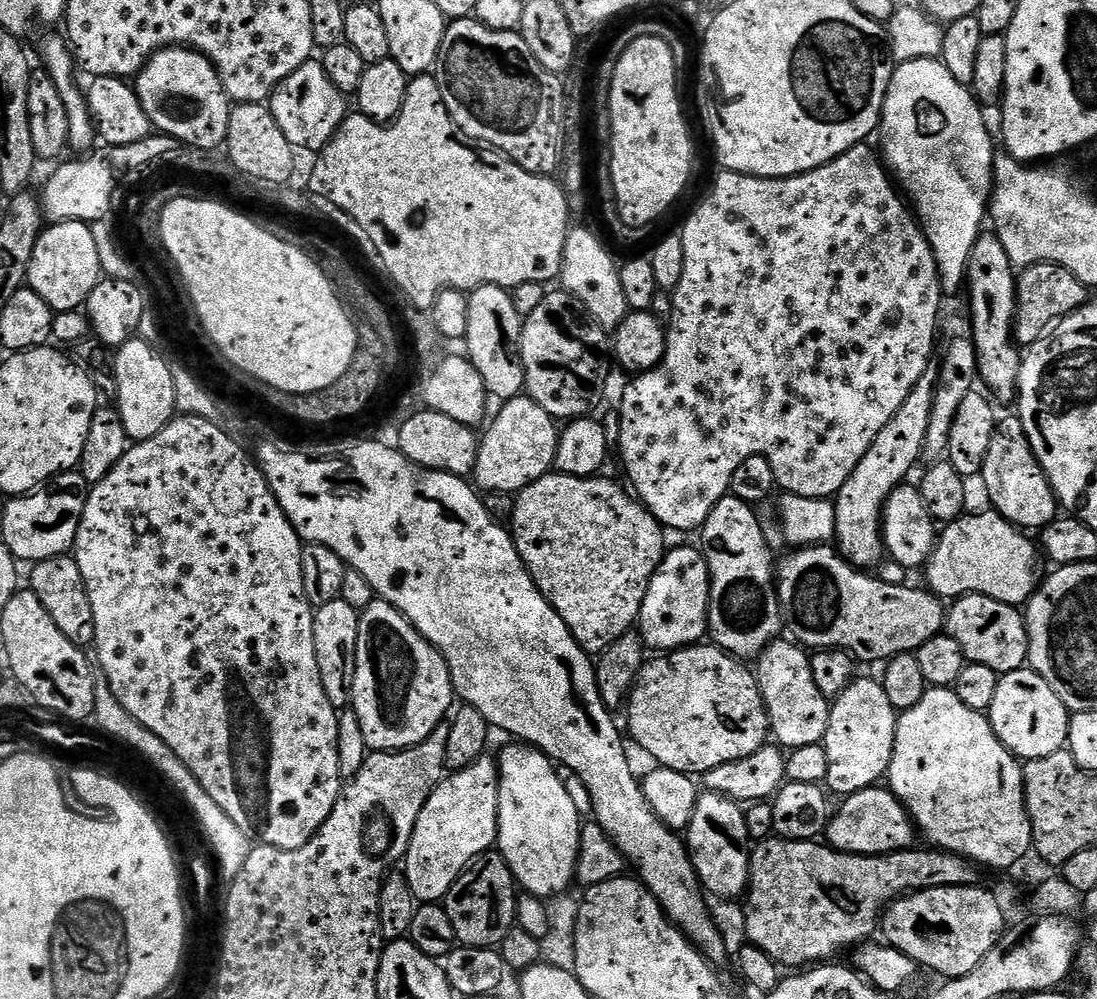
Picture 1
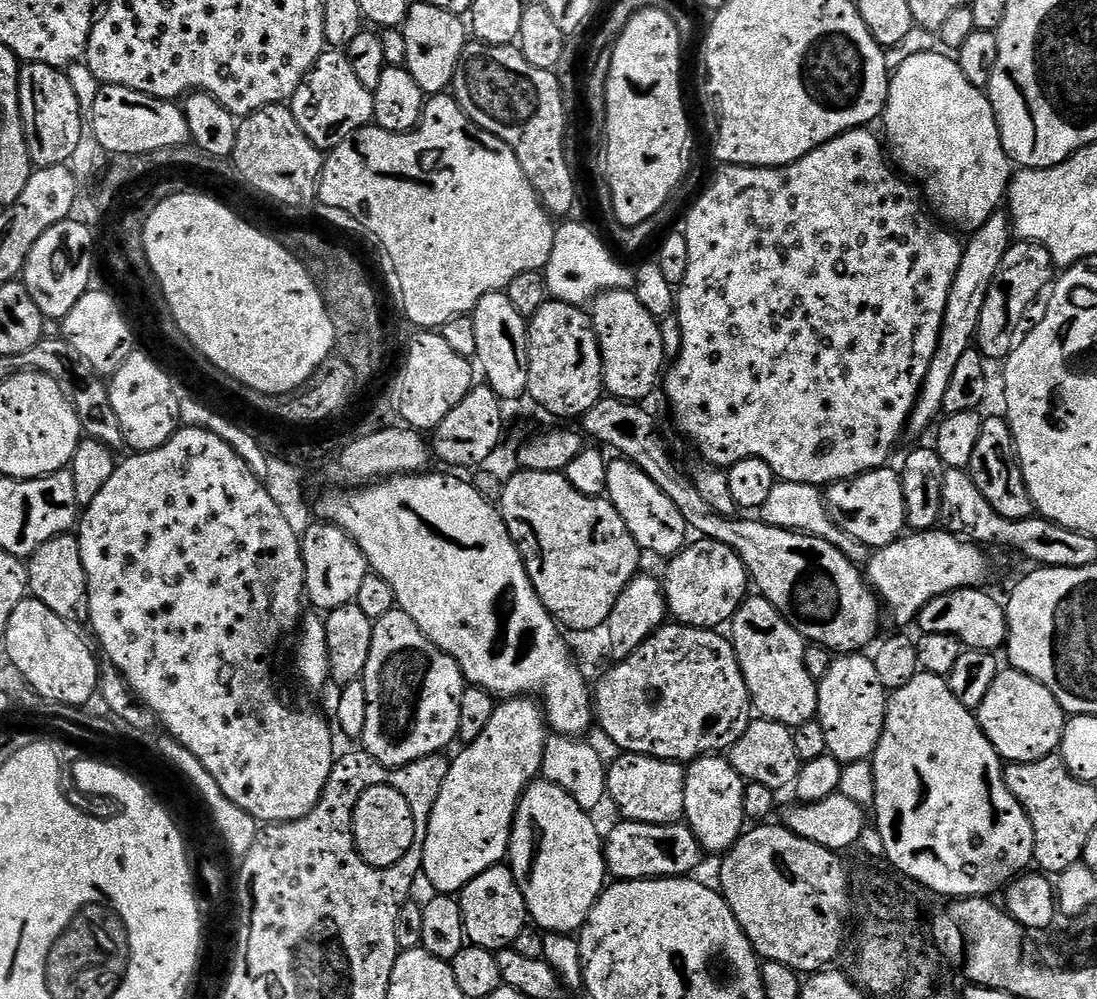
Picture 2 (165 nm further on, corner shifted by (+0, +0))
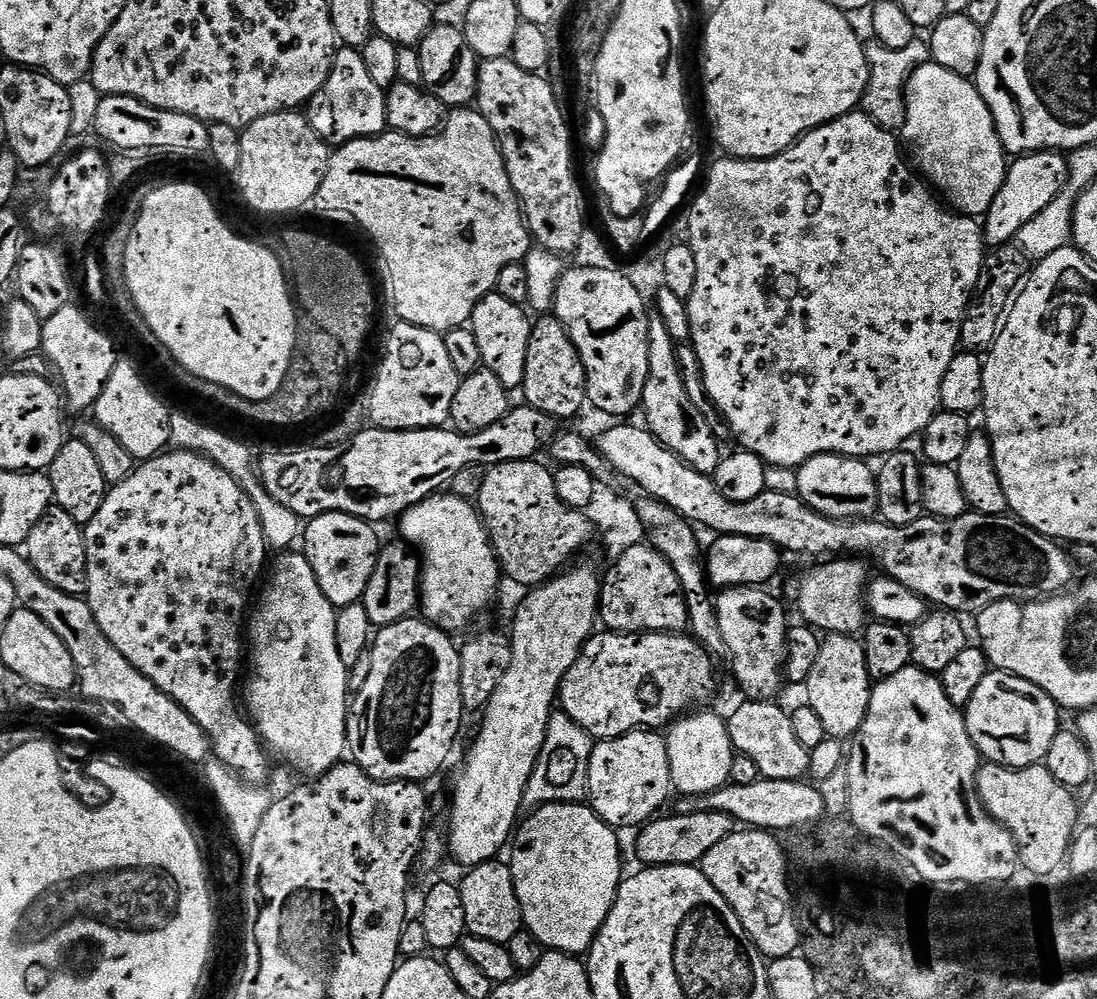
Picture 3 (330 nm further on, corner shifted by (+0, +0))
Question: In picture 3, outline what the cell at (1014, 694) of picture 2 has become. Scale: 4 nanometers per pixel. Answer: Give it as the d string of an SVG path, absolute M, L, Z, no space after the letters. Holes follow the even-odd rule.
M989 670L978 690L974 690L974 698L970 698L964 721L974 746L985 761L1005 764L1007 768L1029 768L1032 764L1047 761L1050 742L1054 742L1057 732L1062 728L1060 715L1062 712L1056 701L1034 682L1026 682L1026 678L1018 678L1013 672Z

